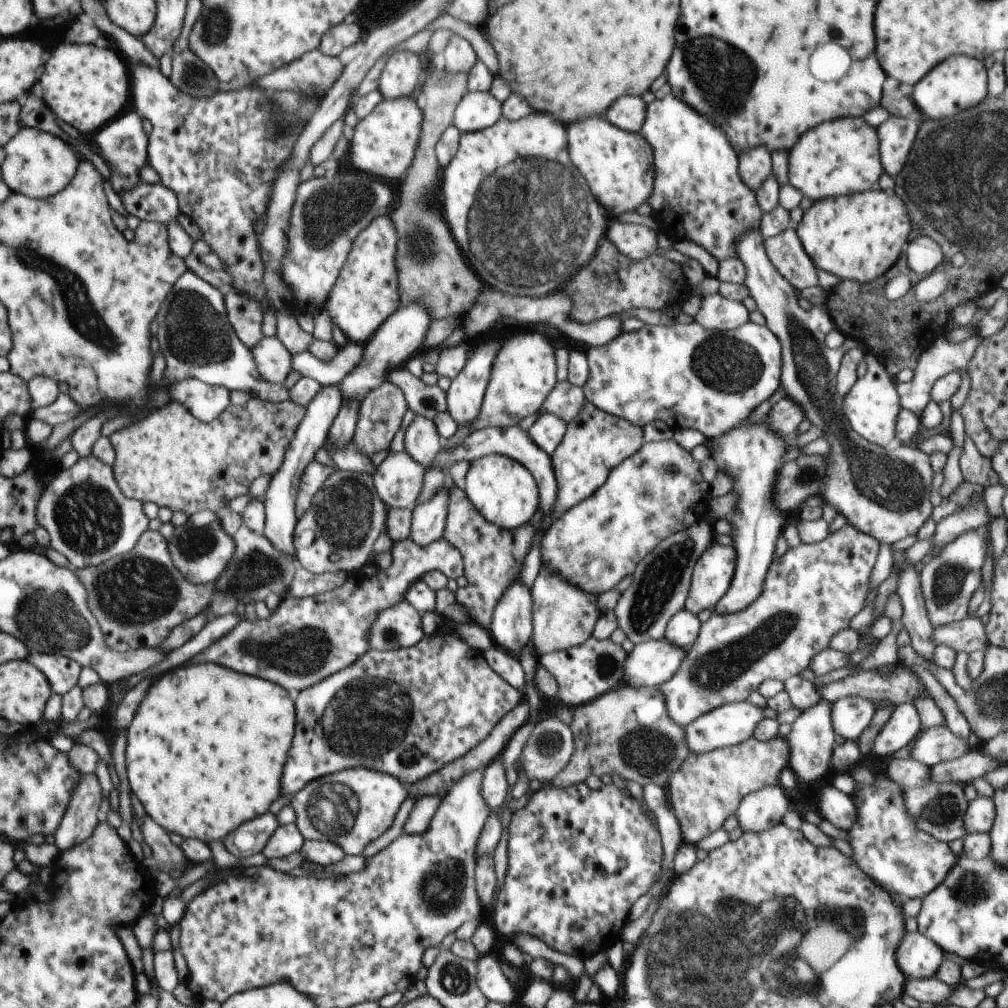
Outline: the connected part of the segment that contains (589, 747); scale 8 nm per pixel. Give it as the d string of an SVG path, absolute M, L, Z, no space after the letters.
M622 684L572 711L570 728L576 740L575 748L568 764L550 783L555 787L569 787L584 783L592 775L600 778L614 772L642 787L656 783L666 788L670 775L679 769L690 753L684 727L669 717L659 688L636 688Z

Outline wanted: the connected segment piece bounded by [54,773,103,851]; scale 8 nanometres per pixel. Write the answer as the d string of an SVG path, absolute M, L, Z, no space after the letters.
M94 773L81 774L79 785L72 795L71 804L56 830L55 845L60 851L71 849L87 841L99 825L98 809L102 802L102 789Z

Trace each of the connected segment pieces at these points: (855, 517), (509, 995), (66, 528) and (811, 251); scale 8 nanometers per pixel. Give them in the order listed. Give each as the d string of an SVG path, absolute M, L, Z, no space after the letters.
M755 229L754 231L748 231L745 235L742 235L740 239L736 242L736 250L738 258L744 263L747 275L745 278L744 284L748 287L750 296L756 301L758 305L758 310L765 316L766 326L776 335L776 338L780 341L781 344L781 386L784 388L786 394L791 399L796 401L796 404L799 404L802 407L802 410L805 412L805 419L810 420L811 424L817 426L822 430L823 437L826 438L828 444L830 444L830 452L827 456L825 456L825 477L823 478L823 484L819 486L818 495L823 499L824 504L830 505L832 508L836 509L838 515L842 515L846 520L848 525L852 525L856 530L860 532L869 534L873 536L879 544L894 544L894 542L898 542L898 540L902 540L902 538L906 538L906 536L916 536L918 530L926 520L931 518L932 508L934 508L930 503L930 492L931 492L931 477L935 475L932 471L932 465L930 465L930 455L920 451L917 446L912 447L910 443L894 443L888 448L881 447L880 445L875 445L871 443L869 440L866 440L863 436L860 436L856 430L852 428L849 424L848 419L845 417L845 412L842 411L843 403L845 400L845 395L836 394L836 373L839 371L841 360L844 354L848 352L848 349L854 347L860 347L863 350L864 354L868 354L869 349L861 343L860 341L856 341L855 339L848 338L844 345L841 348L831 349L826 346L825 336L835 328L832 317L830 316L829 310L826 309L826 306L823 305L813 305L812 309L806 311L800 307L798 303L798 299L796 297L795 288L776 270L776 267L770 262L768 258L767 252L765 251L765 246L763 243L763 236L761 231Z
M488 953L480 956L476 962L477 985L482 994L489 1000L512 1006L518 1003L519 989L508 981L506 975L499 966L499 956L496 953Z
M90 454L80 457L68 469L58 468L55 479L47 486L38 506L38 521L42 528L48 531L51 538L50 547L60 552L70 562L70 568L102 565L112 557L131 551L140 535L148 529L149 519L142 511L142 504L138 499L129 499L118 486L113 468Z
M877 186L861 193L825 198L803 214L795 231L808 256L818 269L825 270L841 279L867 283L881 277L904 253L909 244L911 220L904 202L899 196L890 196Z

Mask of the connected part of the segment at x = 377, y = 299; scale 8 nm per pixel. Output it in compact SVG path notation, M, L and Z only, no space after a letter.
M390 216L376 217L354 239L347 261L340 271L327 301L322 308L328 311L332 322L342 330L352 343L366 344L380 325L401 306L399 297L398 271L395 265L399 236Z

